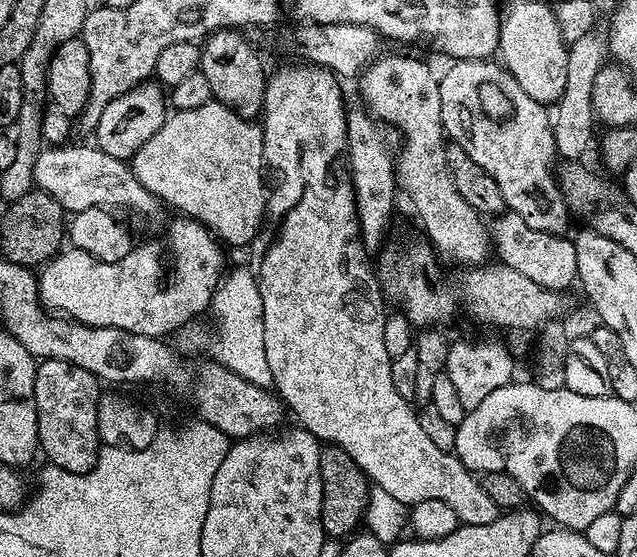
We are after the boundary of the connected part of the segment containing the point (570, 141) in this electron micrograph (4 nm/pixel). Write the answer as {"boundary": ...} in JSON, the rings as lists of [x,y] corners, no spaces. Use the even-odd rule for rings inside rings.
{"boundary":[[[598,28],[588,30],[583,37],[578,38],[576,42],[570,44],[568,50],[567,85],[564,86],[564,94],[561,95],[561,98],[555,105],[551,128],[553,130],[555,153],[565,161],[574,162],[582,158],[581,155],[587,150],[592,140],[594,134],[593,128],[596,128],[594,111],[592,110],[592,83],[593,79],[596,78],[596,74],[598,74],[603,65],[607,63],[610,55],[606,35]]]}

